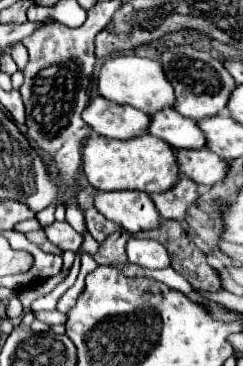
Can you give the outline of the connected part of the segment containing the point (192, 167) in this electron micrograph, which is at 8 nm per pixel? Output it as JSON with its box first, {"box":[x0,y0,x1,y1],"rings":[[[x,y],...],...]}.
{"box":[179,149,227,187],"rings":[[[183,149],[179,151],[179,169],[195,183],[211,187],[227,173],[227,163],[209,149]]]}

